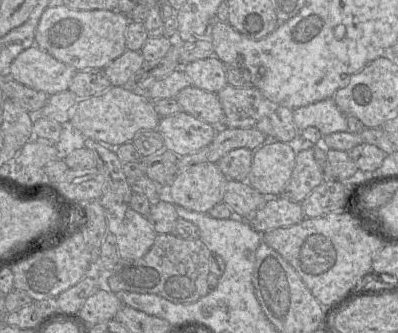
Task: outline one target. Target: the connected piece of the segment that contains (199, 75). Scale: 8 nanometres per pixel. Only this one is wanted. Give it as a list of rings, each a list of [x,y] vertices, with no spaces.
[[[215,55],[181,65],[193,86],[217,93],[228,85],[224,63]]]

